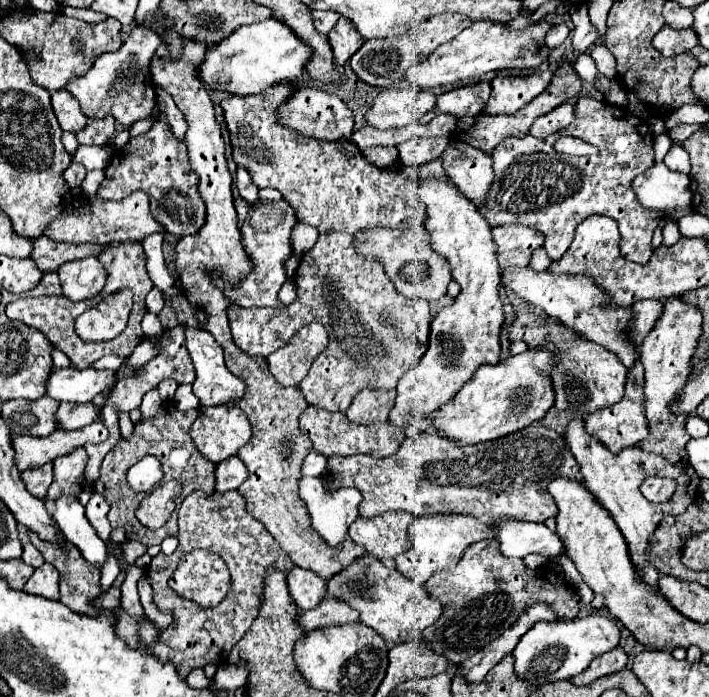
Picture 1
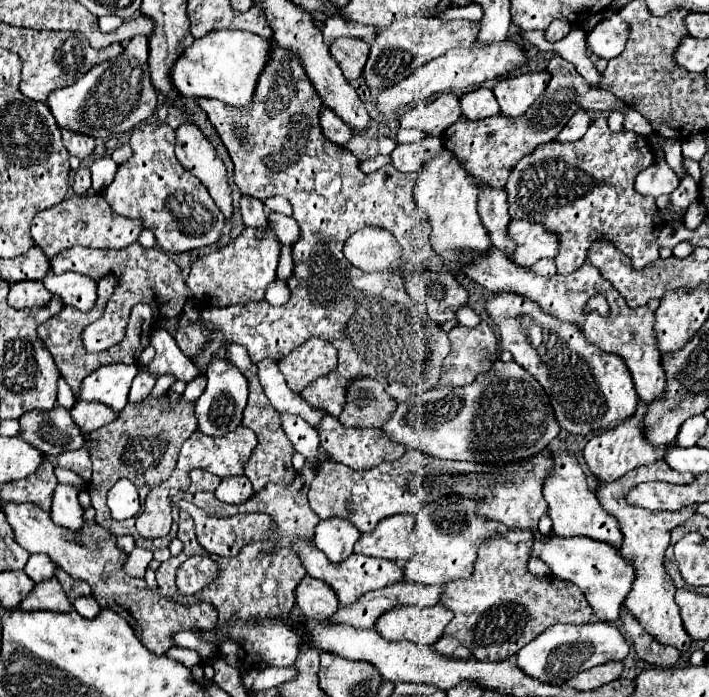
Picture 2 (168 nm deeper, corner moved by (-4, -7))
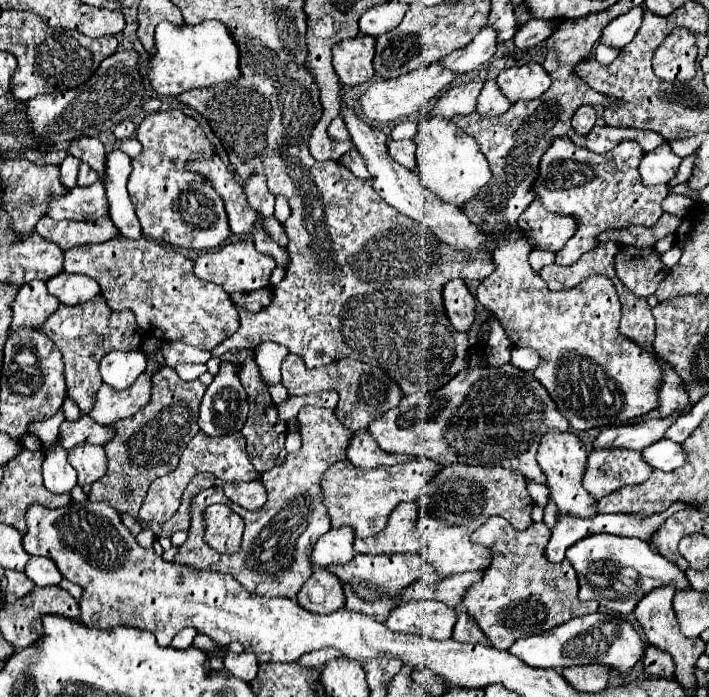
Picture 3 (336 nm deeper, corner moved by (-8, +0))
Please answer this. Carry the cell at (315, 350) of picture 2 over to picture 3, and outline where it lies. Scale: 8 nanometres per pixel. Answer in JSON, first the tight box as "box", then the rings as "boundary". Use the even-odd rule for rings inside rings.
{"box":[281,354,403,432],"boundary":[[[287,354],[283,360],[283,366],[281,366],[281,376],[283,376],[283,386],[289,390],[291,396],[321,392],[321,390],[329,390],[329,388],[337,390],[339,404],[335,408],[335,414],[343,422],[343,426],[347,426],[351,432],[365,430],[373,420],[381,418],[387,410],[395,408],[403,396],[397,382],[393,382],[393,378],[389,378],[383,370],[367,366],[367,364],[363,364],[359,360],[351,360],[351,358],[335,360],[317,370],[309,370],[305,366],[303,358],[299,358],[297,354]]]}

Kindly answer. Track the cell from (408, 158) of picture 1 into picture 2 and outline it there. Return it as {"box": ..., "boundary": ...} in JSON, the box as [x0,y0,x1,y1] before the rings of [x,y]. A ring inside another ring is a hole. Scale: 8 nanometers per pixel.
{"box":[391,137,443,173],"boundary":[[[423,137],[415,143],[397,145],[391,153],[391,165],[401,173],[415,173],[429,157],[435,157],[441,151],[443,147],[437,137]]]}

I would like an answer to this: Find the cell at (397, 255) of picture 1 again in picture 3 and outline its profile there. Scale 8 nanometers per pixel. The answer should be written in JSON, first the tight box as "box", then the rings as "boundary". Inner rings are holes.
{"box":[443,280,475,332],"boundary":[[[451,280],[443,286],[443,306],[447,318],[459,332],[467,332],[475,320],[475,298],[463,280]]]}

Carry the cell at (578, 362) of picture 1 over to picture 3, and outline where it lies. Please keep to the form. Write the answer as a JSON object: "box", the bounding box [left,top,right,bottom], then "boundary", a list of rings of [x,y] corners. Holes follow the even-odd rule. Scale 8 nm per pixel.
{"box":[477,228,661,430],"boundary":[[[505,228],[495,240],[493,262],[495,270],[477,288],[477,300],[501,322],[511,344],[519,348],[533,348],[539,352],[541,362],[533,376],[547,388],[559,412],[569,420],[575,430],[589,430],[619,424],[657,408],[655,388],[661,384],[661,368],[653,356],[641,350],[635,342],[621,338],[617,326],[621,319],[621,303],[613,282],[605,276],[593,276],[581,286],[567,292],[551,292],[541,276],[529,264],[531,244],[521,228]]]}

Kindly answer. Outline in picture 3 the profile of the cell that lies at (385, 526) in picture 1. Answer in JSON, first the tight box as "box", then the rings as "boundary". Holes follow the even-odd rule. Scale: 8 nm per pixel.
{"box":[355,502,423,556],"boundary":[[[415,502],[399,504],[391,516],[385,530],[371,538],[355,540],[355,552],[361,554],[417,554],[423,556],[423,546],[419,542],[417,528],[419,508]]]}

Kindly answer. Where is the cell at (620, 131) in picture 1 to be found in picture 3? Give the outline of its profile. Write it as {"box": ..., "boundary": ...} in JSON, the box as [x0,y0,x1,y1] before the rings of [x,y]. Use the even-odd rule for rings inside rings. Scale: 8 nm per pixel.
{"box":[533,136,667,266],"boundary":[[[561,136],[561,138],[553,140],[551,148],[541,156],[539,174],[537,174],[537,180],[533,182],[533,192],[535,192],[537,200],[545,206],[545,210],[563,214],[563,216],[573,216],[577,220],[577,232],[573,234],[573,238],[569,238],[569,244],[565,244],[555,254],[557,256],[555,264],[559,264],[559,266],[575,264],[585,252],[591,252],[593,248],[599,246],[597,236],[601,232],[629,228],[629,226],[653,228],[657,224],[657,220],[663,214],[661,202],[667,196],[667,186],[645,186],[641,182],[637,166],[643,156],[645,156],[645,152],[641,150],[641,146],[635,140],[621,140],[613,150],[609,150],[605,154],[595,154],[587,148],[575,146],[569,136]]]}

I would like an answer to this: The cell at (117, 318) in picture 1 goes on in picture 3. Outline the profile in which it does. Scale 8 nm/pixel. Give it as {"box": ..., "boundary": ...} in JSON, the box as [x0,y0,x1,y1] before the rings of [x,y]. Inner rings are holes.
{"box":[63,236,239,352],"boundary":[[[117,236],[103,244],[75,246],[75,248],[65,250],[63,270],[87,274],[87,276],[95,278],[101,286],[101,294],[105,296],[105,300],[113,312],[133,310],[139,326],[145,332],[153,334],[161,342],[171,342],[171,340],[185,342],[199,350],[211,352],[219,342],[223,342],[225,338],[229,338],[231,334],[237,332],[239,316],[237,316],[237,310],[235,310],[229,294],[225,294],[225,290],[221,290],[221,286],[217,286],[217,284],[201,282],[193,274],[193,262],[189,258],[185,258],[179,250],[165,248],[157,240],[147,240],[147,238],[129,240],[125,236]]]}

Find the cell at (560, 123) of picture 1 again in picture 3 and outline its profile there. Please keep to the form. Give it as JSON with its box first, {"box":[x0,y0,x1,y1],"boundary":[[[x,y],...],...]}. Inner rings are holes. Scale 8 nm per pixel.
{"box":[571,106,597,136],"boundary":[[[581,106],[581,108],[575,112],[571,124],[573,124],[573,130],[575,130],[577,134],[585,136],[585,134],[589,134],[591,128],[595,126],[595,120],[597,120],[595,108],[593,108],[593,106]]]}

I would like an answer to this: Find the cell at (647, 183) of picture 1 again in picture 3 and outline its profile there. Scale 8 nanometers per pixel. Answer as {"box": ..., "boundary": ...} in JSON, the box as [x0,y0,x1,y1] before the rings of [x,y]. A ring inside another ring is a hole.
{"box":[639,144,681,184],"boundary":[[[661,144],[657,150],[647,152],[639,164],[643,184],[669,184],[679,170],[679,162],[681,158],[669,150],[669,144]]]}

